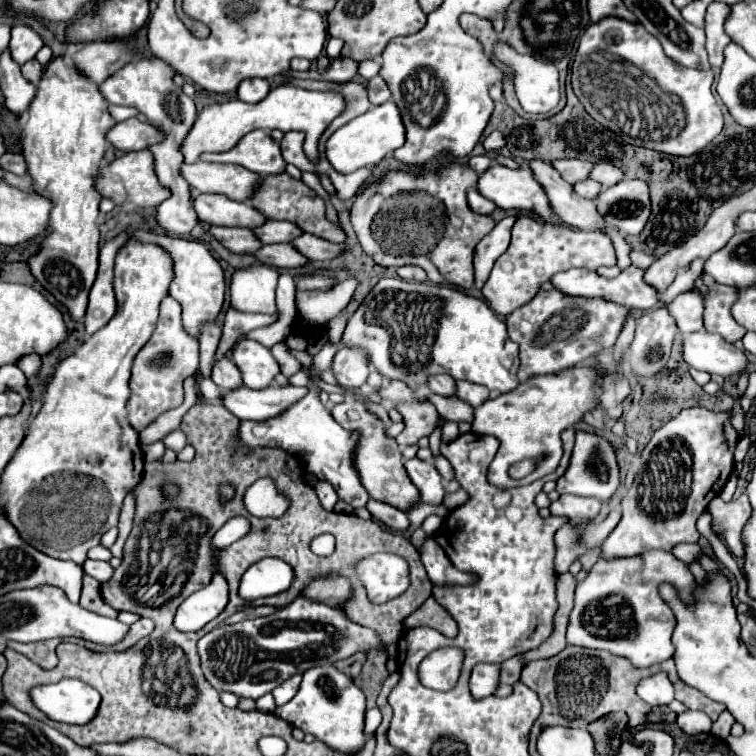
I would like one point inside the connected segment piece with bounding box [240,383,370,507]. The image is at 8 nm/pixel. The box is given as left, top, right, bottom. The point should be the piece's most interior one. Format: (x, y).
(308, 428)

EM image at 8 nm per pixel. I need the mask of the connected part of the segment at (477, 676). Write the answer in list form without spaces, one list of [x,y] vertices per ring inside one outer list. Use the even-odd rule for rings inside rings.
[[[480,663],[474,667],[470,677],[470,691],[476,699],[484,699],[496,693],[500,685],[500,665]]]

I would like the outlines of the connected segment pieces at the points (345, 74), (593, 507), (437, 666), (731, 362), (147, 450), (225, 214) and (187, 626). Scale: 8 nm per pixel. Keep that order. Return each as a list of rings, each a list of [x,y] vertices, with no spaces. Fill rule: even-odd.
[[[338,57],[330,63],[326,73],[322,75],[322,80],[334,81],[334,83],[348,83],[356,77],[356,73],[358,73],[358,61]]]
[[[560,495],[558,501],[550,505],[552,515],[566,515],[570,517],[570,523],[578,525],[582,521],[592,521],[602,503],[594,497],[578,497],[578,495]]]
[[[442,647],[432,651],[418,667],[420,683],[428,689],[450,691],[458,681],[462,669],[462,649],[460,647]]]
[[[696,331],[686,335],[682,357],[690,367],[698,371],[722,377],[740,373],[748,365],[748,359],[740,349],[736,349],[726,339],[720,339],[720,335],[708,331]]]
[[[162,441],[144,447],[144,459],[146,459],[146,461],[160,461],[162,455],[164,455],[164,449],[166,449],[166,447],[164,447]]]
[[[196,195],[194,209],[202,221],[212,225],[256,229],[266,223],[266,217],[250,203],[232,201],[226,195]]]
[[[216,569],[210,585],[192,593],[180,607],[174,619],[180,631],[198,631],[212,619],[216,619],[228,603],[228,583],[224,575]]]

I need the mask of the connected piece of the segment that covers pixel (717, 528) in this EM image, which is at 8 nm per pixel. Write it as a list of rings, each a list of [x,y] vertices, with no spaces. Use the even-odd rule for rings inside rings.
[[[742,495],[736,501],[724,503],[717,496],[708,505],[707,510],[712,516],[711,528],[718,534],[722,535],[726,547],[730,549],[732,555],[744,557],[744,543],[742,543],[742,529],[746,521],[750,519],[752,507],[748,503],[748,497]]]

